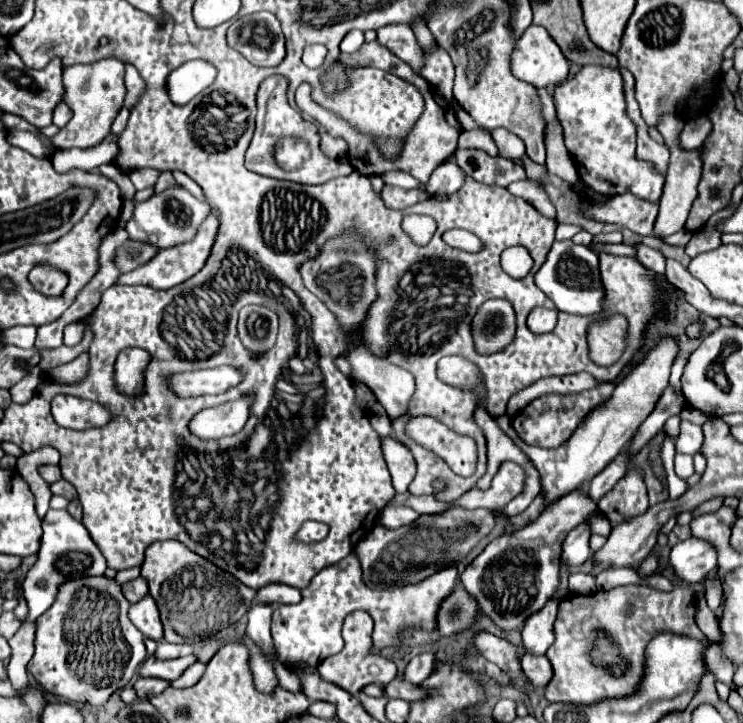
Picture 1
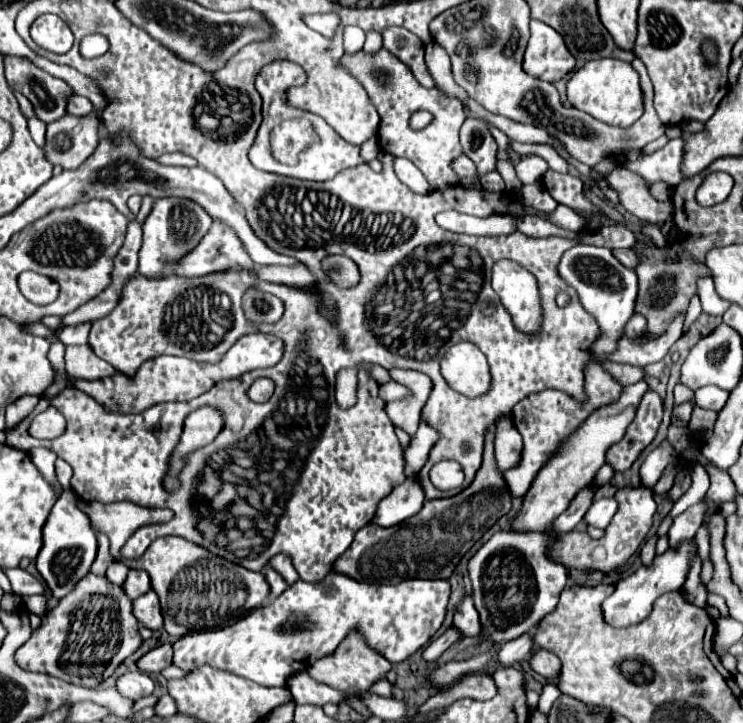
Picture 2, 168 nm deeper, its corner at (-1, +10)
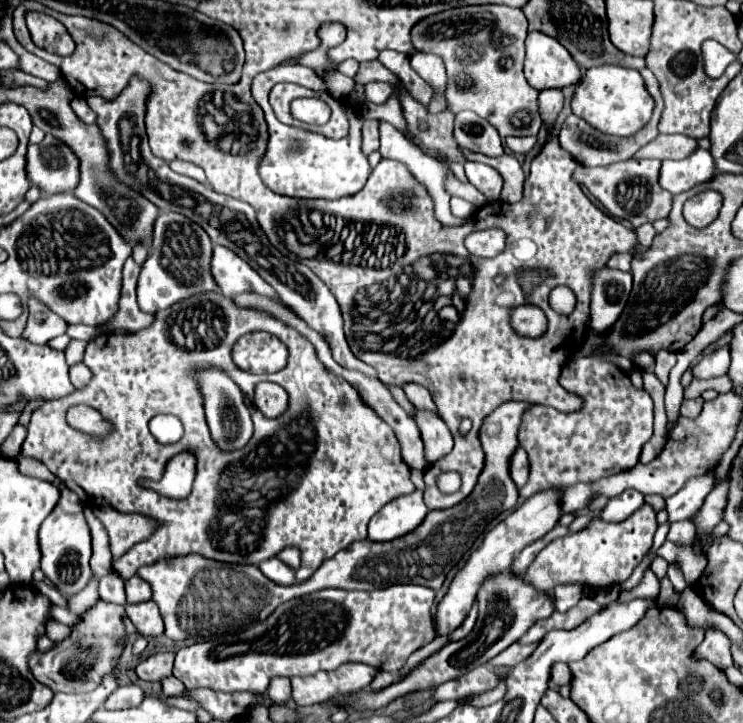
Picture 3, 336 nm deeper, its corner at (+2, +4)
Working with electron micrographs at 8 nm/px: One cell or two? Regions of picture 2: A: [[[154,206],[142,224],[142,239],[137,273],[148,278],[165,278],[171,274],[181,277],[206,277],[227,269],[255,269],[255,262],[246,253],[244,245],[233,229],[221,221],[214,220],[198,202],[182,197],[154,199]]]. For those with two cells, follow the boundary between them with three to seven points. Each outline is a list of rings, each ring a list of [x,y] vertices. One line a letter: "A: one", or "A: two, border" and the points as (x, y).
A: two, border (214, 220), (196, 245), (181, 255), (170, 266), (170, 273)

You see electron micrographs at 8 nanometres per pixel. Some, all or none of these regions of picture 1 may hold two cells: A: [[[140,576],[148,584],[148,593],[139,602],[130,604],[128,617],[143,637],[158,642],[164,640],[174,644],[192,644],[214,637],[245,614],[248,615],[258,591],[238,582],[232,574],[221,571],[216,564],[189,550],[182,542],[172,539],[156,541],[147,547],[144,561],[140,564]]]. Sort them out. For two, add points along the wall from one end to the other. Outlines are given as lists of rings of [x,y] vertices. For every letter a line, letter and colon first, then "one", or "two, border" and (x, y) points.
A: two, border (147, 593), (157, 606), (163, 639)

